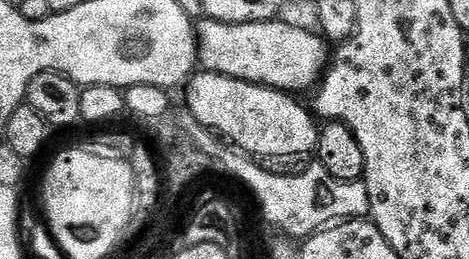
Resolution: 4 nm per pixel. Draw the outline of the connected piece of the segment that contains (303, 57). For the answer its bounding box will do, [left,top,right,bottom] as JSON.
[196,17,330,92]

